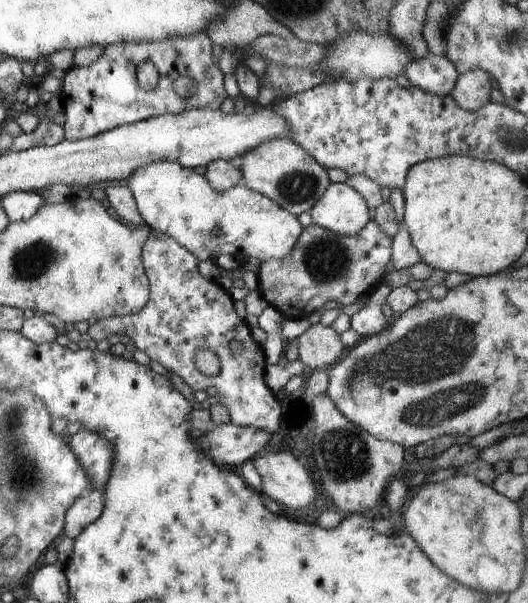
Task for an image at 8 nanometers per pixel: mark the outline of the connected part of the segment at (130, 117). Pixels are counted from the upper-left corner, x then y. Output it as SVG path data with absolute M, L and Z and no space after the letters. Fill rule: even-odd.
M206 32L155 43L118 43L106 47L87 67L67 70L59 94L66 116L63 125L65 140L79 141L95 137L124 125L165 114L176 115L192 109L220 109L228 96L223 83L224 76L212 60L212 45ZM140 62L152 62L158 70L158 85L149 92L137 86L136 66ZM179 76L189 76L193 80L197 88L193 97L185 99L176 94L173 84Z

